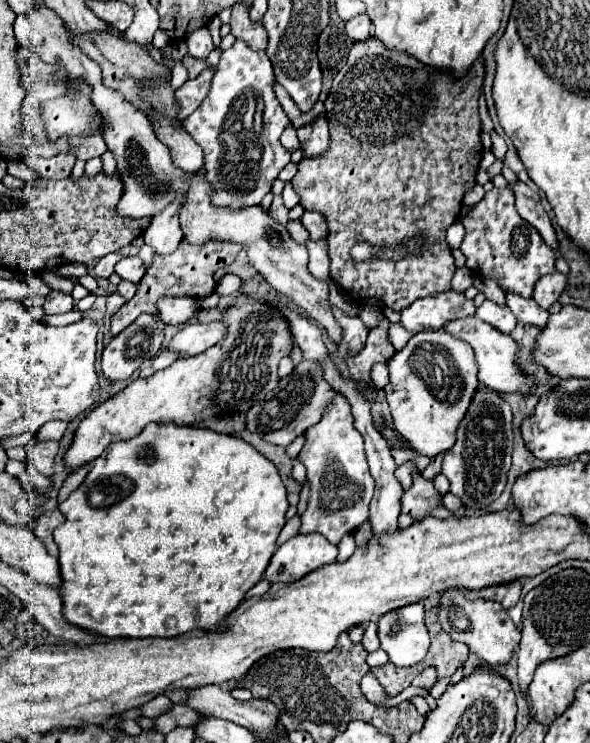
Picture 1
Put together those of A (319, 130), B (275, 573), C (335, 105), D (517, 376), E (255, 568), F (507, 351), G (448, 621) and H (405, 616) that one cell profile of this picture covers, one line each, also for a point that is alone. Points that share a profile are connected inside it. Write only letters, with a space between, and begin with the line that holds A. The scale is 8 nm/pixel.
A
B
C
D F
E
G
H

